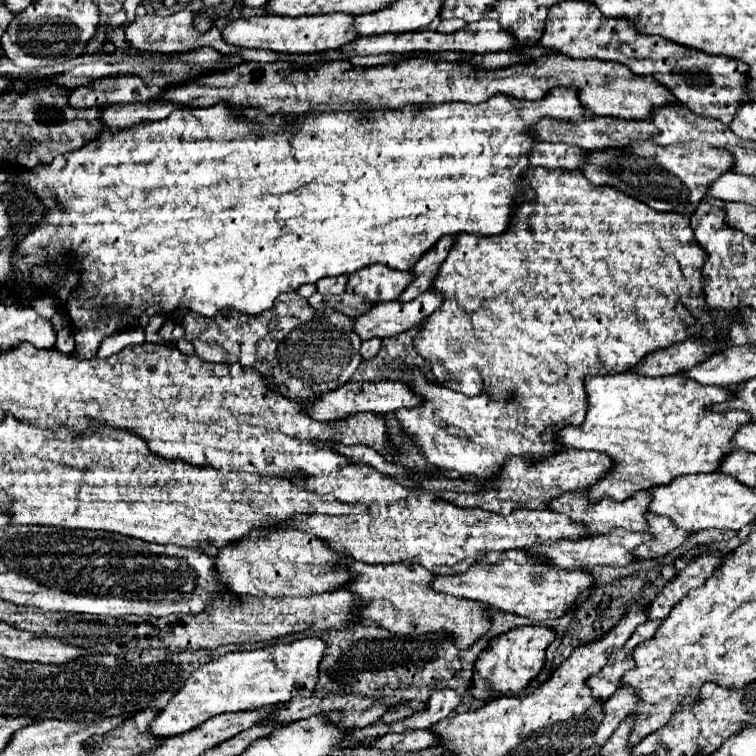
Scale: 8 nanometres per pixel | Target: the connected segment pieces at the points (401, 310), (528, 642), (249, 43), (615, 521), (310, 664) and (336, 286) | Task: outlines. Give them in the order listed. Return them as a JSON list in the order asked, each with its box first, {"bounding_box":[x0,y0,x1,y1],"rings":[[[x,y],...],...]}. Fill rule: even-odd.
[{"bounding_box":[355,290,443,340],"rings":[[[431,290],[411,302],[379,302],[367,314],[355,320],[355,332],[361,340],[391,338],[425,322],[443,304],[443,294]]]},{"bounding_box":[471,626,555,700],"rings":[[[545,626],[513,628],[507,634],[495,638],[487,652],[479,656],[475,674],[471,680],[471,694],[477,700],[487,700],[487,694],[517,694],[525,690],[545,664],[545,648],[555,640],[555,632]]]},{"bounding_box":[223,14,359,54],"rings":[[[313,14],[313,16],[253,16],[253,18],[231,18],[223,30],[223,40],[241,48],[261,48],[273,52],[297,52],[313,54],[325,50],[337,50],[359,36],[351,30],[353,14]]]},{"bounding_box":[549,490,651,534],"rings":[[[645,490],[637,492],[633,498],[625,502],[615,502],[611,498],[603,498],[601,502],[591,502],[583,492],[569,492],[563,494],[563,498],[553,500],[549,506],[555,512],[565,512],[575,522],[583,522],[591,534],[609,534],[615,528],[623,528],[627,532],[647,532],[647,516],[645,516],[647,502],[651,502],[651,498],[647,498]]]},{"bounding_box":[149,638,323,738],"rings":[[[301,638],[289,644],[281,642],[249,652],[229,652],[217,660],[211,660],[187,678],[181,690],[151,722],[149,734],[153,738],[171,738],[185,734],[223,712],[257,710],[263,706],[287,702],[293,696],[313,696],[323,650],[323,640]]]},{"bounding_box":[317,276,347,294],"rings":[[[339,276],[339,278],[321,278],[317,282],[317,290],[321,294],[343,294],[347,288],[347,276]]]}]

